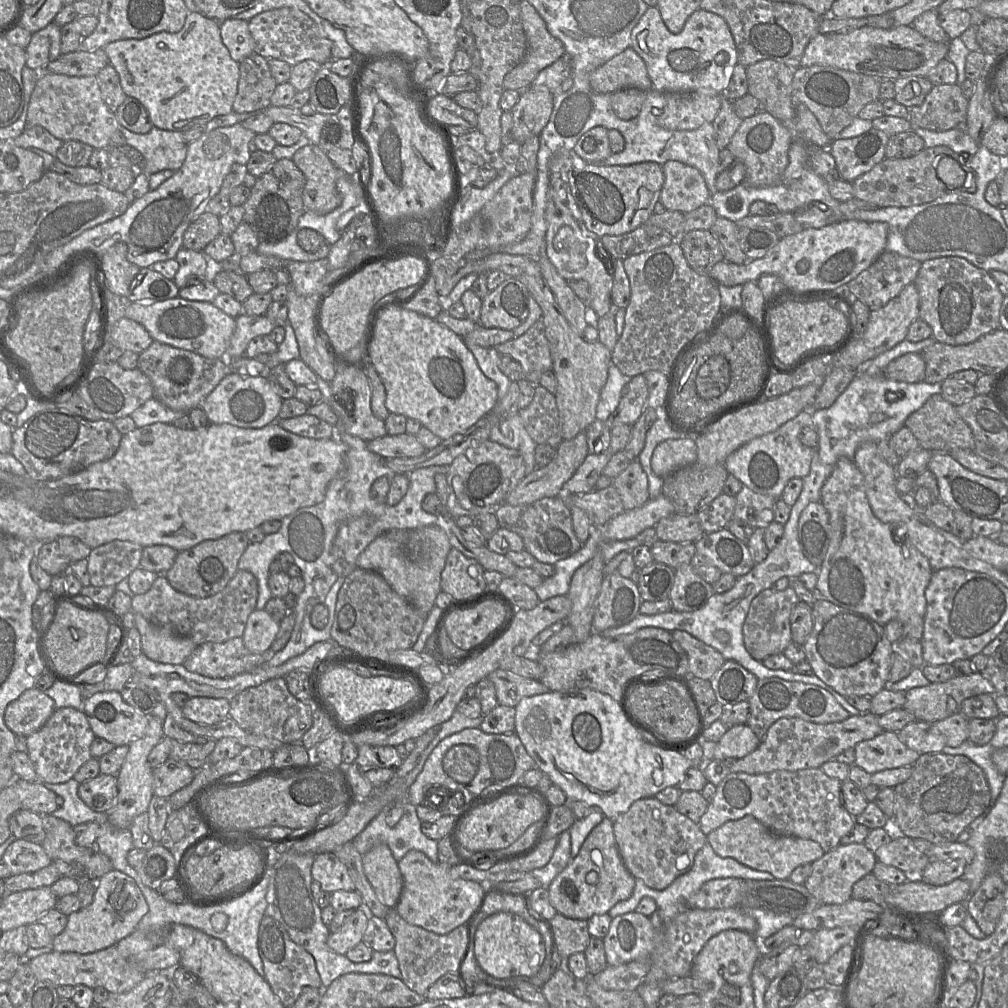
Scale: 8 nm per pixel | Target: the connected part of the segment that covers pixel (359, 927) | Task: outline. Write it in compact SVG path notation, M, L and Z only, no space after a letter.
M361 906L355 909L338 930L330 933L327 939L328 946L334 952L345 955L362 942L369 917L369 913Z

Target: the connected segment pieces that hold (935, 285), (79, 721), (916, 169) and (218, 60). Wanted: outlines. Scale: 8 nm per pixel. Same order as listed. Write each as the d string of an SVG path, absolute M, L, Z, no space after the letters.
M947 256L922 262L914 282L919 291L919 317L933 331L937 342L963 345L1001 328L1000 309L1004 295L990 273L968 260Z
M56 708L46 723L34 733L25 737L26 753L33 763L39 782L61 783L73 778L78 769L92 758L90 746L95 738L86 715L75 708Z
M948 146L925 148L909 158L885 158L852 182L854 196L878 207L910 207L930 203L956 189L947 186L937 174L938 164L946 156L957 160L962 167L966 165L967 159Z
M189 12L179 32L159 32L143 39L118 40L107 44L103 50L109 64L120 77L123 91L147 109L151 123L157 128L183 133L233 111L238 89L239 63L232 59L222 42L220 23L200 12Z

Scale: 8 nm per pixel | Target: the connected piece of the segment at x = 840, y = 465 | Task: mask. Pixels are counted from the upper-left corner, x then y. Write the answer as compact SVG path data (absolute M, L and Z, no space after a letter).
M840 457L821 488L820 502L829 514L831 539L825 558L818 567L816 590L830 602L863 614L884 626L891 620L902 624L912 617L924 618L926 612L925 590L933 569L928 559L909 541L905 527L879 520L870 507L864 476L853 460Z

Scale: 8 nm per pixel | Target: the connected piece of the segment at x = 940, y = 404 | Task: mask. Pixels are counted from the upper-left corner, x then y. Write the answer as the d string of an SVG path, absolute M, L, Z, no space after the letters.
M942 394L932 395L922 407L910 414L905 426L918 439L922 448L933 453L950 453L956 448L974 451L975 441L971 428L957 413L956 406L945 400Z

